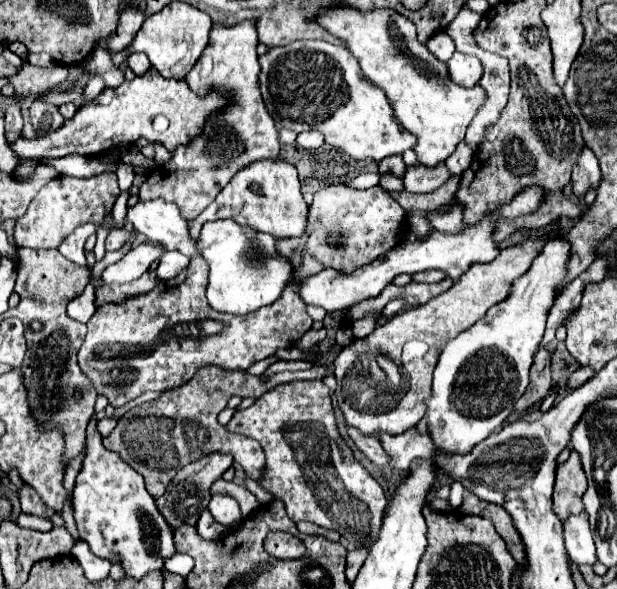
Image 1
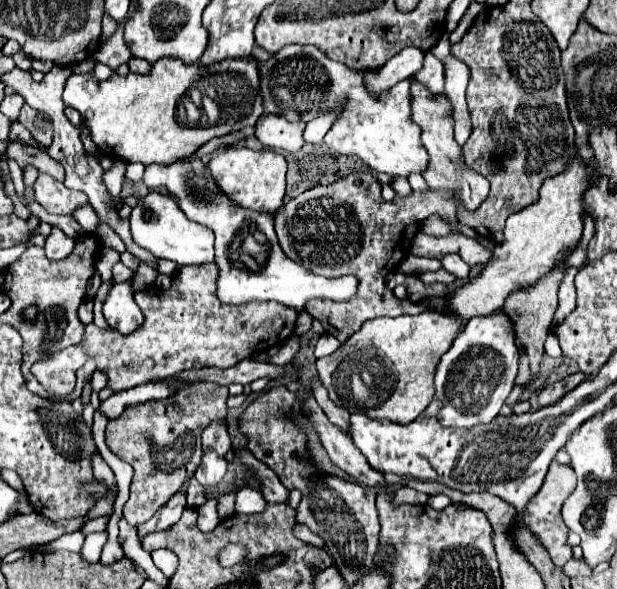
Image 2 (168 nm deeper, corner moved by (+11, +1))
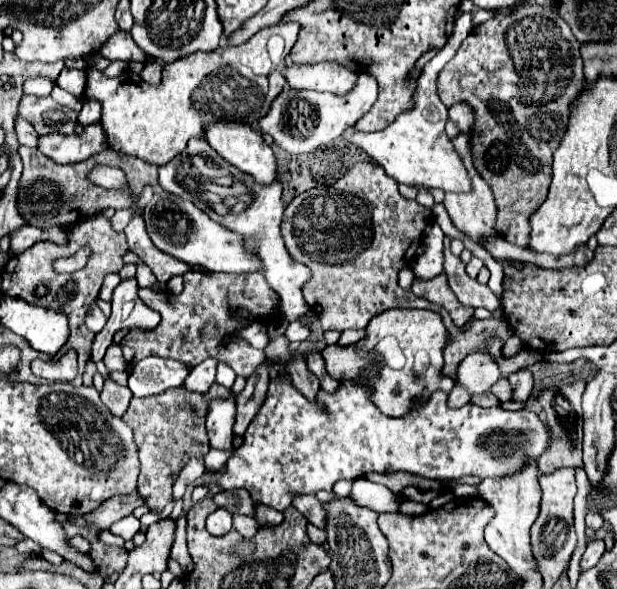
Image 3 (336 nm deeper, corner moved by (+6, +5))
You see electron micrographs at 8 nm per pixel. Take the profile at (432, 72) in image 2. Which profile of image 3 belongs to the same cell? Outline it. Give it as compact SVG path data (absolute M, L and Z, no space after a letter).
M464 13L462 17L456 19L454 33L448 39L448 43L422 69L418 87L414 91L414 109L412 111L398 115L398 119L384 131L358 133L354 127L350 127L350 131L346 131L344 135L344 139L364 149L398 183L418 187L418 189L442 189L444 193L448 191L450 193L470 193L472 191L472 179L462 163L462 157L454 149L448 135L444 133L444 125L448 121L448 109L438 99L438 93L434 87L438 71L442 71L442 67L456 55L460 43L468 37L470 31L472 31L472 15Z

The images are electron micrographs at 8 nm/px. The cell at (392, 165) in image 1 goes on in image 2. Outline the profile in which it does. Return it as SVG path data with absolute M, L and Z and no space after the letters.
M393 175L389 185L393 187L393 191L395 191L399 197L405 197L405 195L409 195L409 193L411 193L411 187L409 187L407 179L405 179L405 177L401 177L401 175Z

